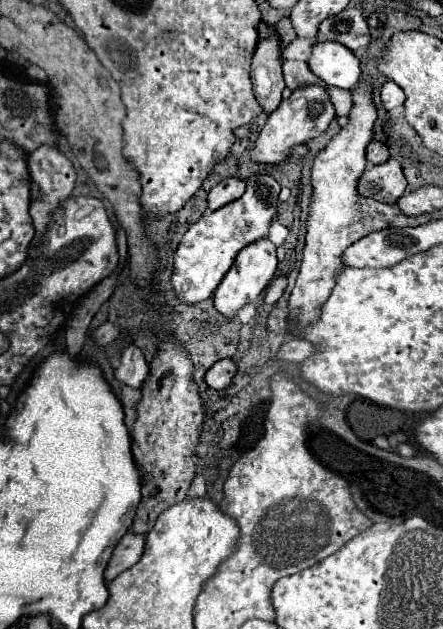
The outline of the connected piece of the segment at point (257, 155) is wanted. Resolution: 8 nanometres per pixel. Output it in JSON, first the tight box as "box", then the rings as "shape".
{"box":[249,85,335,165],"shape":[[[309,85],[295,89],[291,97],[287,101],[281,101],[281,105],[267,117],[267,123],[263,125],[257,141],[249,149],[251,161],[267,163],[267,165],[279,165],[287,161],[289,155],[293,153],[293,147],[319,137],[333,119],[335,119],[335,109],[323,87]]]}

